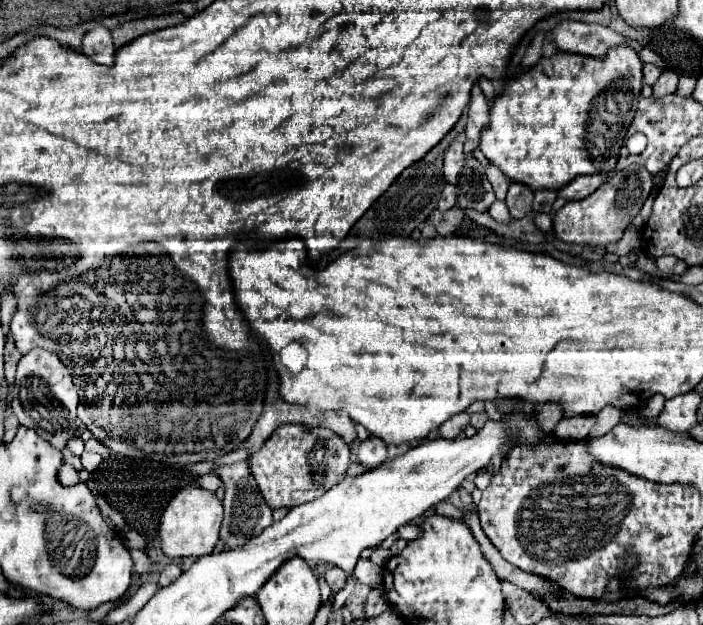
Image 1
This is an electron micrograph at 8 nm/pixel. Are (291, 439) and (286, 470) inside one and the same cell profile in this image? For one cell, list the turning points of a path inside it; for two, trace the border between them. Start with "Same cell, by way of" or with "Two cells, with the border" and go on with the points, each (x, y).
Same cell, by way of (284, 462)

